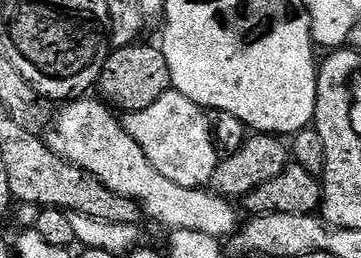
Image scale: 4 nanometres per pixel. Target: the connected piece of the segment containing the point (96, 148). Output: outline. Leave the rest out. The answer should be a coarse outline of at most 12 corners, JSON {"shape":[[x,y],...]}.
{"shape":[[67,101],[52,153],[167,231],[237,231],[231,199],[160,176],[105,101]]}

